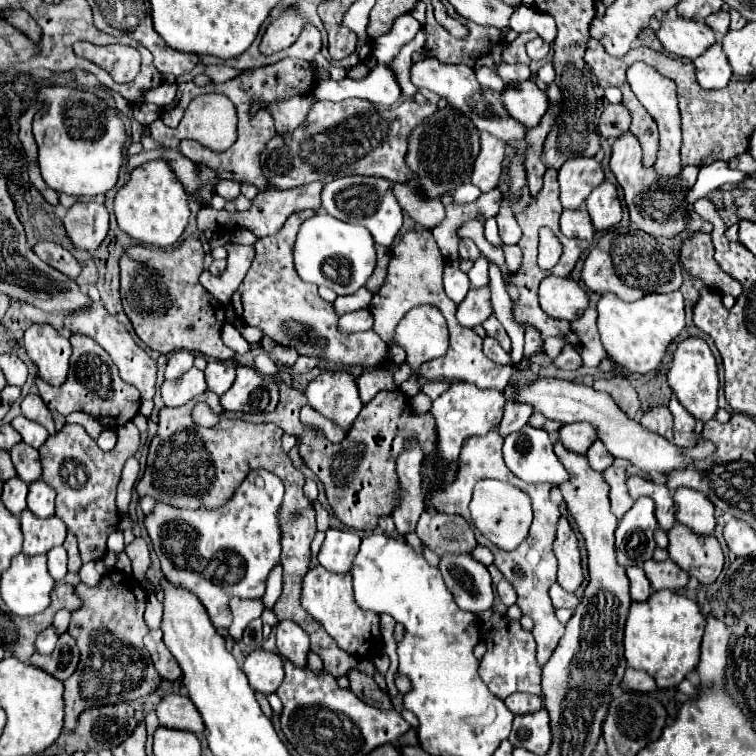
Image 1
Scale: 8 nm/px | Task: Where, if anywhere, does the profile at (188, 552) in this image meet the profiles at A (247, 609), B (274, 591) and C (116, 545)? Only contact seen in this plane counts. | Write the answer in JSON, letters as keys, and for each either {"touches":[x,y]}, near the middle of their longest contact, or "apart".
{"A":{"touches":[231,608]},"B":{"touches":[266,579]},"C":"apart"}

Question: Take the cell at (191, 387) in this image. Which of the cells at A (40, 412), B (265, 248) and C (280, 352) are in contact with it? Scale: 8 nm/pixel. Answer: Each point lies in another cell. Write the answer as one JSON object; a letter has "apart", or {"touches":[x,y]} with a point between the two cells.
{"A":"apart","B":"apart","C":"apart"}

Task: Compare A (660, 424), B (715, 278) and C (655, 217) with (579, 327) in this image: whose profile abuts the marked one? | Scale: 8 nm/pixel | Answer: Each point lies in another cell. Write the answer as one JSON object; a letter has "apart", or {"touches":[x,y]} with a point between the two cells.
{"A":"apart","B":"apart","C":"apart"}

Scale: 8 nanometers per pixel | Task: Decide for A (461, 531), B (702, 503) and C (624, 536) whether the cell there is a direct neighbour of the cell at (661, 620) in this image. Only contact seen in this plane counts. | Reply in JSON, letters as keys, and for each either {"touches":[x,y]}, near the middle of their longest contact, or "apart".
{"A":"apart","B":"apart","C":{"touches":[634,565]}}

